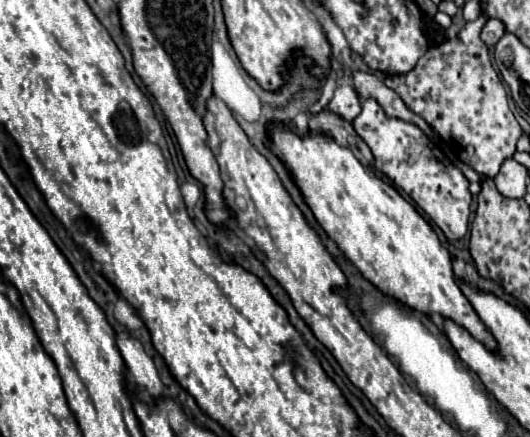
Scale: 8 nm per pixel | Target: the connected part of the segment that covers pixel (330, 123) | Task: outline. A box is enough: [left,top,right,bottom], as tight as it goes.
[309,109,373,167]

